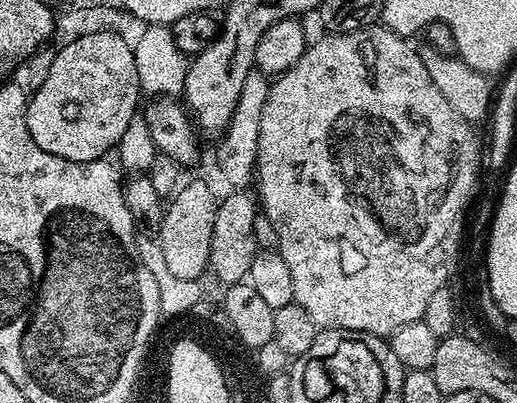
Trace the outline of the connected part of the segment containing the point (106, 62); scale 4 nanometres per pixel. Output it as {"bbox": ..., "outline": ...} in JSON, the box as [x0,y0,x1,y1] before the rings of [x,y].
{"bbox":[26,31,142,161],"outline":[[[110,31],[82,35],[69,46],[56,49],[56,58],[46,83],[42,83],[42,87],[38,87],[38,91],[28,98],[26,127],[30,127],[34,143],[38,143],[38,147],[50,155],[71,161],[99,161],[107,158],[111,149],[113,152],[119,146],[122,135],[126,135],[126,127],[130,127],[132,120],[138,116],[142,105],[140,97],[142,90],[138,79],[136,51],[126,47],[125,40]]]}

